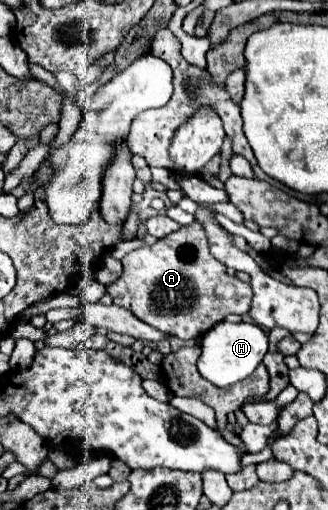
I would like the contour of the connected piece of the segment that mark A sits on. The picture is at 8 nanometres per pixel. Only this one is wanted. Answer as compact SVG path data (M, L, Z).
M198 221L180 227L178 231L158 239L150 247L130 251L128 255L122 257L122 265L124 265L124 273L120 275L120 279L116 279L106 287L108 295L116 305L132 311L140 321L148 323L154 329L160 329L162 333L170 333L180 339L194 339L206 333L218 321L222 321L228 313L244 315L250 311L250 301L252 301L250 283L240 281L236 275L228 275L226 267L222 267L220 261L212 257L208 249L206 233Z

